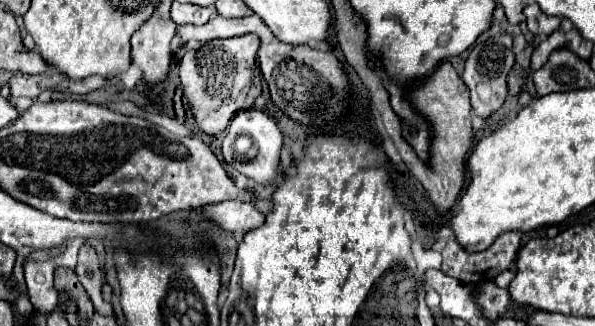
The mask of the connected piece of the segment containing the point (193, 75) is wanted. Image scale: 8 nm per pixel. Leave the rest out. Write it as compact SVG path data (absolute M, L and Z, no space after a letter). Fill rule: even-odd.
M244 34L228 40L212 40L200 44L196 52L186 52L180 62L180 82L192 106L198 126L206 134L222 132L232 116L240 110L248 110L262 86L260 66L256 60L258 36Z

